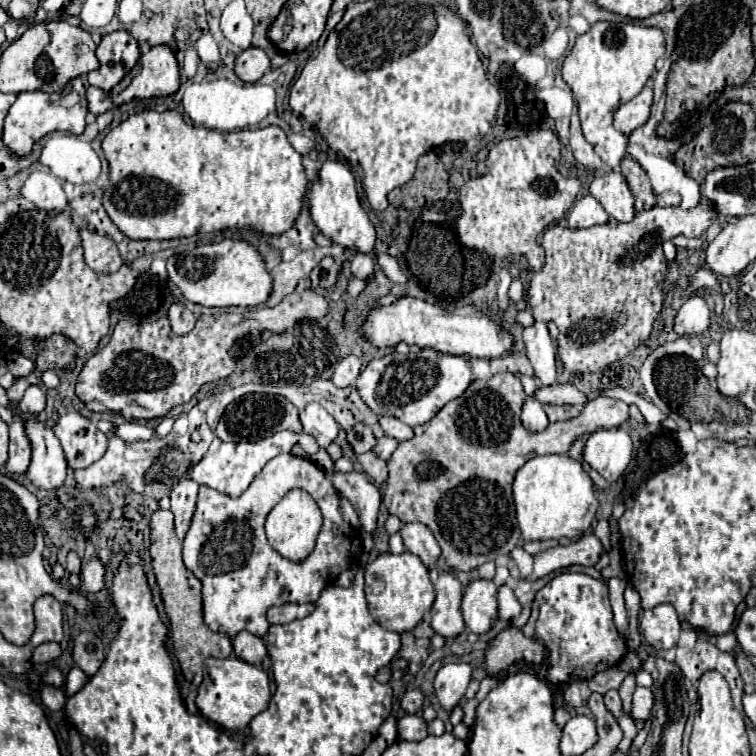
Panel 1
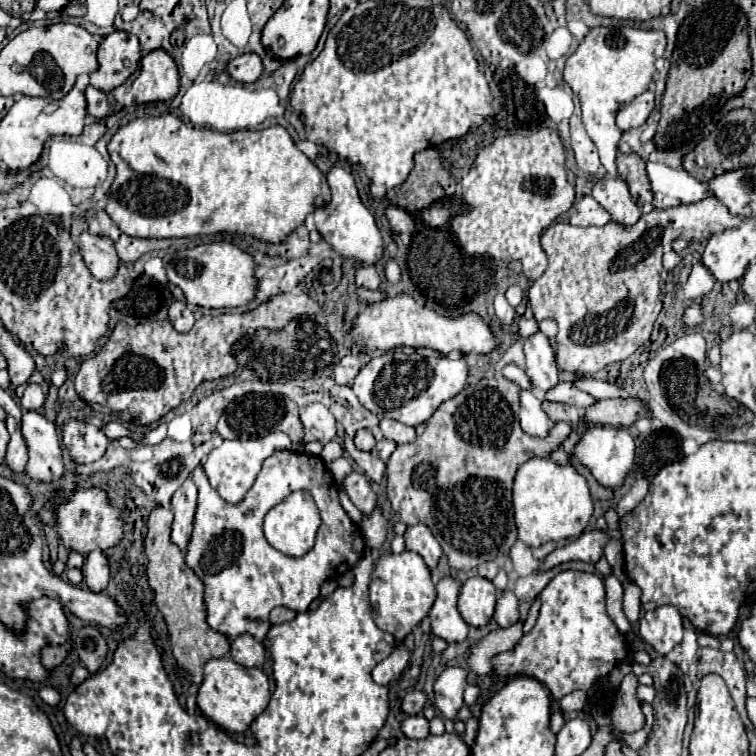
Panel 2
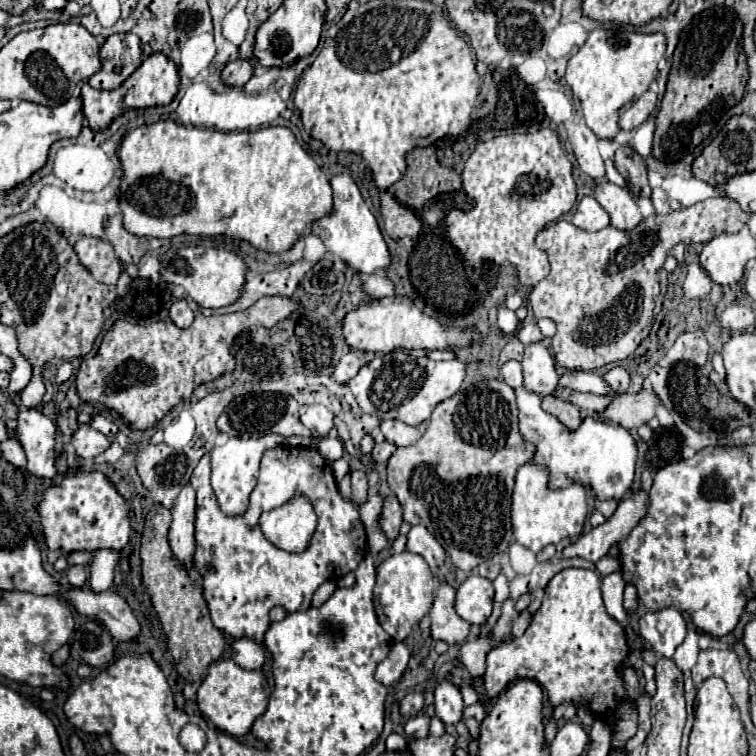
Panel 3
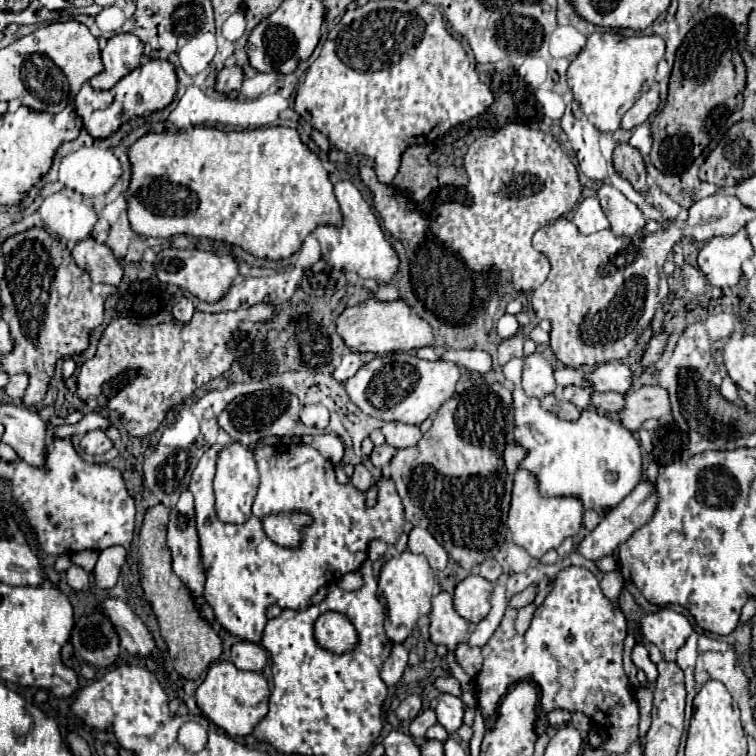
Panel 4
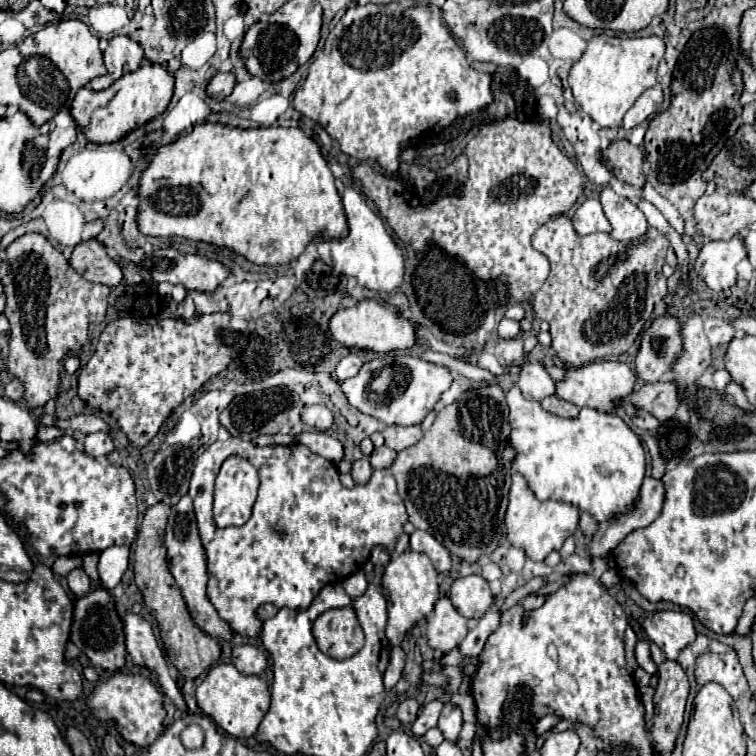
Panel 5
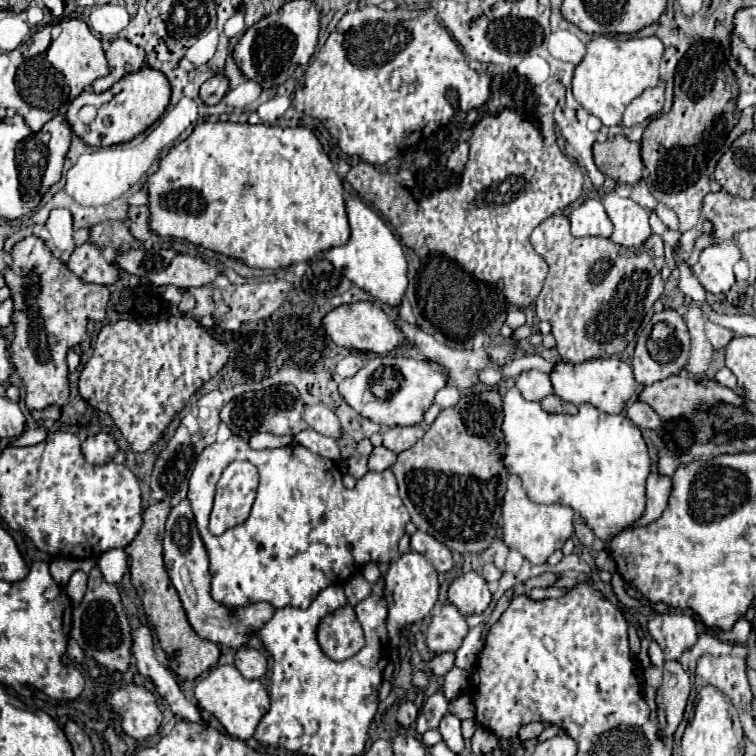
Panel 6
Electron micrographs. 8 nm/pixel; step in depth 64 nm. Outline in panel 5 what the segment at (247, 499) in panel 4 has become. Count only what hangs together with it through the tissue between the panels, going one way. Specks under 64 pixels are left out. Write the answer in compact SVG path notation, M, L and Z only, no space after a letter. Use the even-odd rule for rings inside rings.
M242 456L224 460L214 486L216 526L242 526L252 514L258 492L258 471Z

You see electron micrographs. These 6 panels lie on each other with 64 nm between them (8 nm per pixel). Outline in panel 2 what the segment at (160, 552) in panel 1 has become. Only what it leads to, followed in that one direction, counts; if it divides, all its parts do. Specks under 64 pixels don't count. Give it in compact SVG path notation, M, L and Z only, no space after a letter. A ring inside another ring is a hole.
M156 506L148 518L148 534L146 534L146 558L148 558L148 582L154 588L156 604L164 614L168 624L168 634L172 642L172 654L178 662L178 670L186 676L188 682L202 682L204 662L210 658L222 658L230 652L228 638L220 632L214 632L206 624L206 606L202 600L204 584L202 580L186 566L184 554L170 538L172 532L172 512Z

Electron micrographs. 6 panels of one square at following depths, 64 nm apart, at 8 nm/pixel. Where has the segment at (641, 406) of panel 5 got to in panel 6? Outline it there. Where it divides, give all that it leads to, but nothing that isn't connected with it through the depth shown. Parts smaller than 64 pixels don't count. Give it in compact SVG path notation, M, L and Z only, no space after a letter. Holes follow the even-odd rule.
M670 376L670 378L664 378L660 382L654 382L650 386L644 386L644 390L640 392L638 396L640 402L648 404L662 420L670 420L670 418L678 418L682 414L688 414L688 412L694 412L694 408L708 408L716 402L728 402L728 404L736 404L736 406L742 406L742 398L730 390L730 388L724 388L720 384L716 384L714 380L710 380L706 386L704 384L698 384L686 376Z

